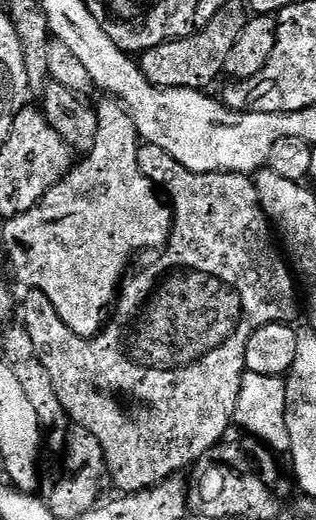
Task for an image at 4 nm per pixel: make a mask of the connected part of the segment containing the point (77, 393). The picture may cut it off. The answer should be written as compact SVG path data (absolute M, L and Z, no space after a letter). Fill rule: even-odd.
M149 144L139 145L138 159L144 176L148 176L153 180L155 186L164 191L165 197L174 212L174 226L170 230L170 241L157 255L159 258L147 270L142 270L139 274L134 275L131 273L121 283L120 293L116 298L116 309L107 321L102 333L97 334L95 338L76 336L76 332L72 332L72 328L68 328L68 324L64 324L64 320L56 312L56 308L52 308L52 300L48 300L48 296L43 294L38 294L35 297L34 306L28 307L23 312L22 317L20 314L20 322L31 334L38 360L42 362L48 376L51 377L55 395L59 397L60 403L63 404L69 414L69 421L75 427L87 430L98 441L106 457L109 481L111 483L114 481L115 488L123 495L138 494L141 490L151 490L152 487L159 486L164 480L189 471L195 462L198 462L207 452L214 449L227 437L225 434L230 430L230 422L232 426L235 421L234 413L240 396L242 375L247 373L246 349L248 348L248 340L260 328L264 328L273 322L293 323L295 321L293 318L298 314L298 302L300 306L300 290L296 285L295 275L292 273L287 259L280 253L279 243L272 233L272 223L260 204L260 196L256 192L254 179L251 175L220 172L219 170L216 172L192 172L188 168L184 168L184 164L172 160L172 156L168 156L168 152L164 152L164 148L156 148ZM102 390L119 390L122 394L131 394L136 401L143 402L150 409L150 415L147 418L129 418L126 415L125 408L112 395L105 394Z

